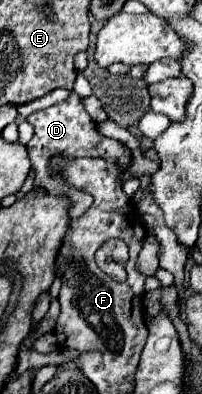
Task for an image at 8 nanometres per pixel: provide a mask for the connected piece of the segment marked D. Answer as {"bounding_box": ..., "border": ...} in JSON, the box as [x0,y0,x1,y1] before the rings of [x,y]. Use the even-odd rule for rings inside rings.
{"bounding_box":[27,92,131,218],"border":[[[71,92],[67,100],[63,102],[57,102],[45,110],[39,110],[31,116],[27,116],[27,122],[33,124],[35,128],[35,136],[29,140],[27,144],[27,150],[29,150],[29,156],[31,156],[31,162],[33,162],[33,170],[35,170],[35,184],[33,188],[37,190],[45,190],[47,194],[57,194],[57,196],[67,196],[71,200],[71,206],[69,206],[69,218],[77,218],[81,216],[93,202],[93,196],[91,194],[85,194],[81,190],[75,190],[71,186],[65,184],[63,178],[51,178],[49,176],[49,158],[53,154],[63,154],[67,158],[75,158],[75,156],[91,156],[91,158],[103,158],[107,162],[113,162],[117,164],[123,172],[129,170],[131,166],[131,150],[127,146],[123,146],[121,142],[117,140],[111,140],[111,138],[105,138],[97,132],[97,124],[93,122],[93,118],[85,112],[83,108],[83,102],[81,98]]]}

